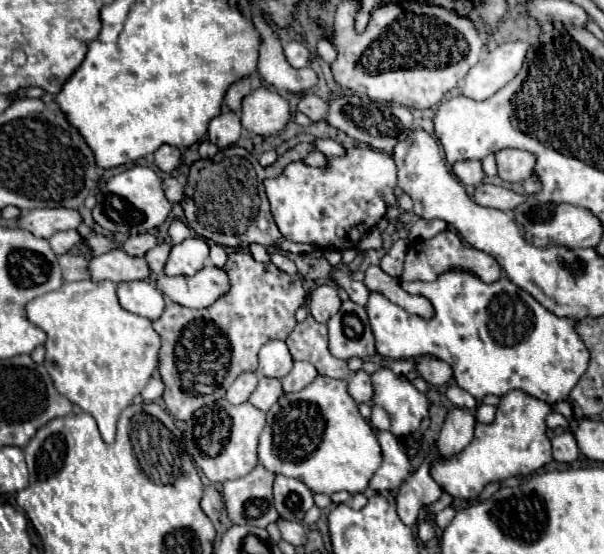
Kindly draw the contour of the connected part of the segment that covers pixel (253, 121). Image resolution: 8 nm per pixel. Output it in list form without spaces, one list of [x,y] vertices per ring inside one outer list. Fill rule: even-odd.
[[[259,87],[243,99],[241,123],[249,133],[269,137],[281,133],[291,121],[289,103],[273,89]]]

